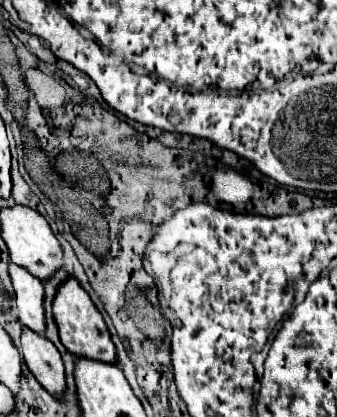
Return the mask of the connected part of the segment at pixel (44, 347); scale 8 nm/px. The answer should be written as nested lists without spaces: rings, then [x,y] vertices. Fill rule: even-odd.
[[[23,327],[21,353],[25,357],[29,371],[43,385],[43,389],[47,389],[47,393],[51,393],[57,399],[63,397],[63,389],[67,387],[65,369],[55,345],[45,337],[33,333],[31,329]]]

